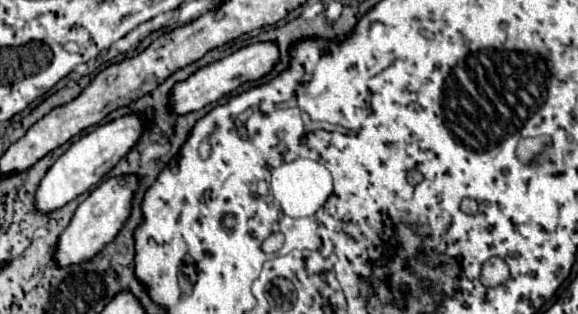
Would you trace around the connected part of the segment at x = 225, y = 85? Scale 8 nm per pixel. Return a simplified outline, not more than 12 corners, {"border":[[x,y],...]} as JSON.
{"border":[[275,42],[249,44],[199,68],[171,90],[171,110],[187,114],[267,76]]}

